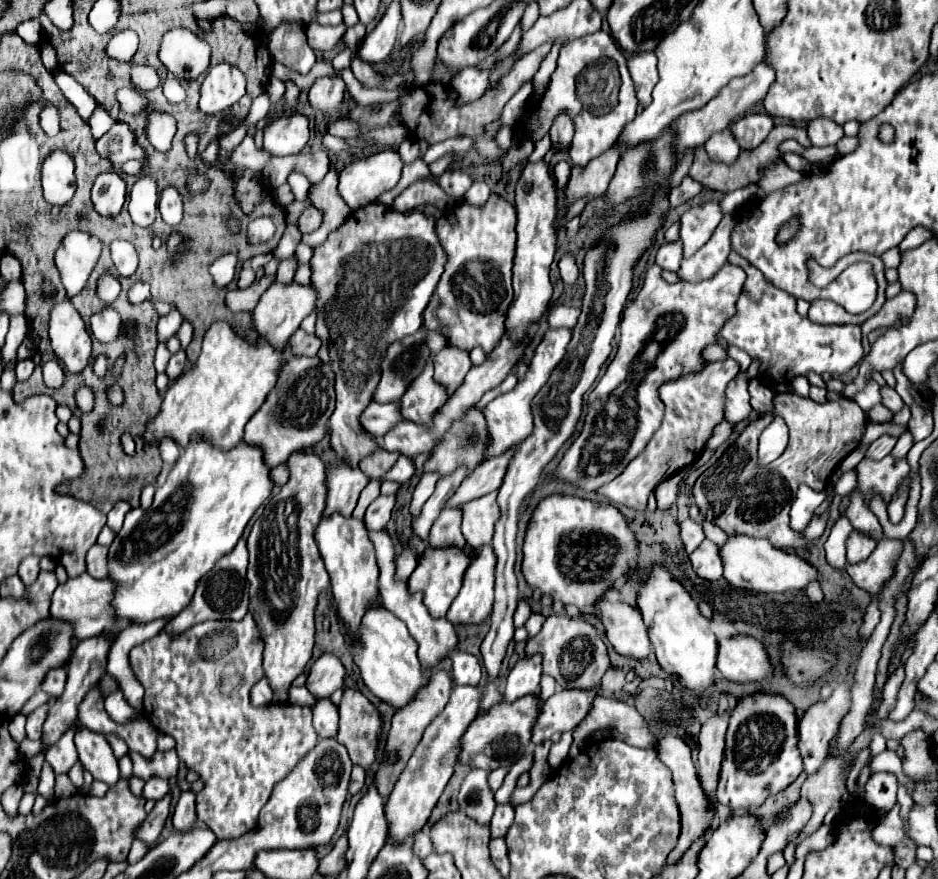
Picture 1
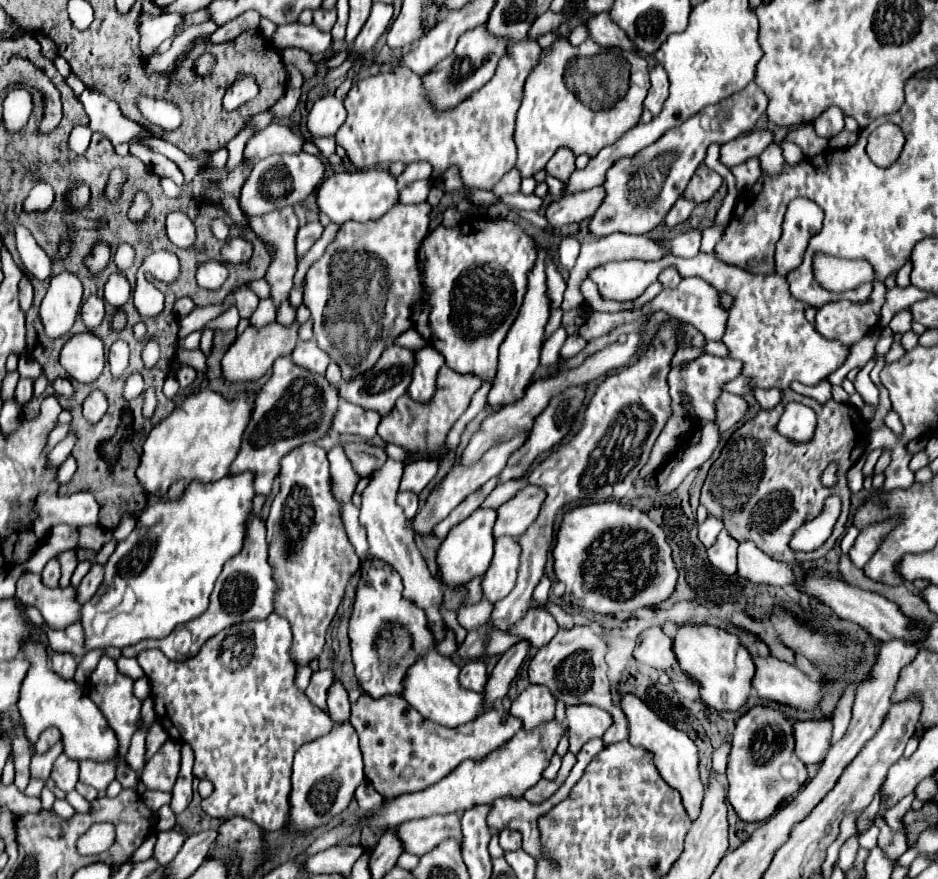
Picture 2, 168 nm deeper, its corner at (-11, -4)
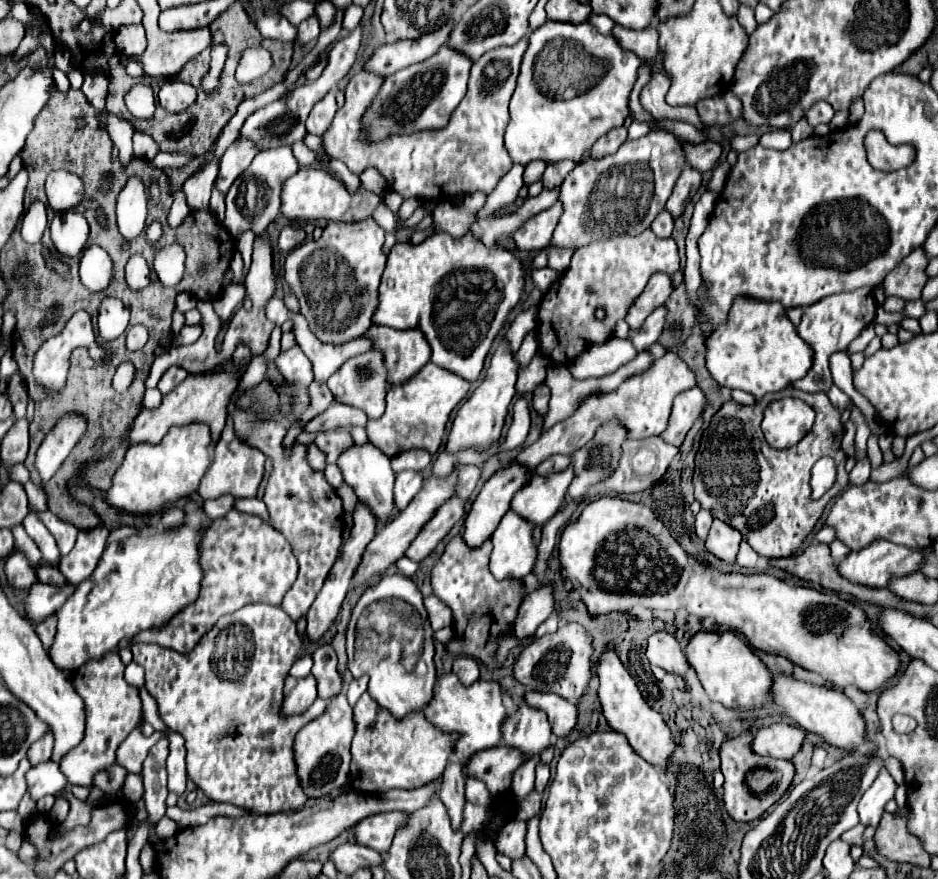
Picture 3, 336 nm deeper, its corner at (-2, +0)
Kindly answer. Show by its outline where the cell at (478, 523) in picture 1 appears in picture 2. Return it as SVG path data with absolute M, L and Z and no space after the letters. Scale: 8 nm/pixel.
M528 485L524 487L524 491L518 491L514 499L500 505L494 523L494 539L498 539L500 535L520 537L536 519L544 497L546 493L540 487Z

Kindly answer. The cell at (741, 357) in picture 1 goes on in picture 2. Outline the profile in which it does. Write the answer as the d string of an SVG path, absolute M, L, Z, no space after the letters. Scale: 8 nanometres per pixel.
M708 341L706 345L704 345L705 354L713 354L718 357L727 358L728 357L728 349L724 347L724 343L722 341Z

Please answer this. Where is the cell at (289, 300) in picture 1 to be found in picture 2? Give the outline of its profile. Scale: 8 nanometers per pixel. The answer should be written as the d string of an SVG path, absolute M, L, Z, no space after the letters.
M278 321L268 323L266 327L254 327L248 325L244 329L242 335L236 337L236 341L232 343L232 347L228 349L228 353L222 359L222 373L226 381L256 381L260 379L274 363L276 357L286 357L294 351L296 343L298 343L298 321L294 321L292 325L282 325Z

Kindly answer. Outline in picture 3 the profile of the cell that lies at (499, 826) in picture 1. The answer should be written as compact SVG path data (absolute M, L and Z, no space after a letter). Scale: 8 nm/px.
M511 819L501 829L499 839L495 841L497 851L503 853L509 859L521 859L521 857L525 857L525 833L527 833L527 821Z

